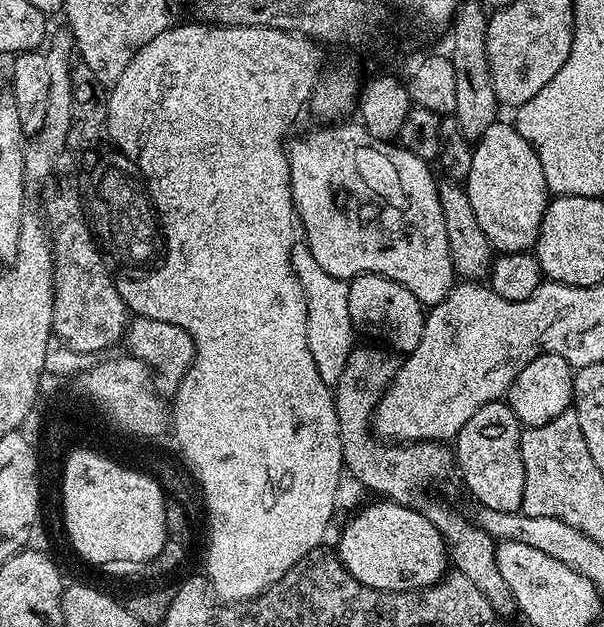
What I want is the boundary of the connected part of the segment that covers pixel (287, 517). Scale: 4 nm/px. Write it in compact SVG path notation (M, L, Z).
M179 24L169 26L166 32L154 36L154 40L150 40L150 44L143 46L134 56L134 60L130 60L130 64L126 64L122 76L118 76L118 80L111 83L110 90L112 90L112 95L109 93L106 98L108 104L106 134L109 139L112 137L110 142L116 149L127 147L128 153L140 151L141 165L145 173L148 174L148 178L151 178L152 190L155 191L156 201L159 202L160 210L163 210L165 226L168 227L168 238L171 239L169 243L171 254L168 256L168 264L155 277L147 278L145 281L123 281L122 285L118 287L118 292L122 296L124 303L130 308L134 308L135 313L139 317L149 318L150 320L166 320L166 324L178 324L194 340L196 355L192 361L192 366L186 372L184 379L178 384L176 393L171 395L170 398L170 430L173 435L176 433L176 442L180 445L181 456L184 457L185 463L183 462L183 465L187 467L193 479L198 483L198 490L202 495L203 505L204 502L208 505L208 526L212 529L212 543L208 546L208 574L206 573L206 578L210 583L211 593L215 597L217 594L220 597L217 599L221 603L227 604L230 602L247 602L250 598L257 598L263 590L268 590L282 576L286 576L286 572L290 572L290 568L294 568L294 564L298 564L298 560L305 558L311 550L317 549L323 543L320 541L323 540L324 533L327 532L328 525L332 522L332 513L336 510L336 493L340 490L340 473L343 475L346 467L344 457L342 456L342 440L340 439L340 432L338 430L338 412L336 411L334 390L333 387L327 386L324 383L322 376L318 376L318 368L314 368L314 360L310 356L308 333L306 332L306 296L302 292L302 284L298 284L298 278L294 276L294 272L292 271L294 207L292 204L290 184L288 183L288 177L290 176L288 152L286 141L284 142L284 133L287 132L288 125L299 116L300 109L304 105L306 107L309 105L310 99L322 77L322 71L320 71L321 47L313 42L311 38L303 38L301 34L287 34L278 28L270 28L269 26L212 26L211 28L205 28L203 25L200 26L179 26Z

